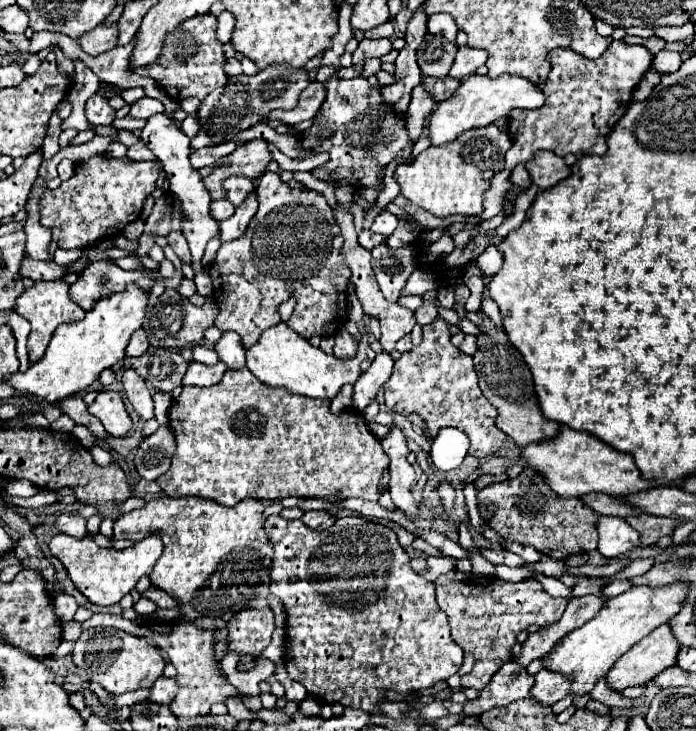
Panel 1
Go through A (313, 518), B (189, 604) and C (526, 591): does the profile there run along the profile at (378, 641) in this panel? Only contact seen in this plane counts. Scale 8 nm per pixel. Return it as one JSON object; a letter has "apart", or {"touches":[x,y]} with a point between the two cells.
{"A":{"touches":[315,527]},"B":{"touches":[272,554]},"C":{"touches":[447,620]}}

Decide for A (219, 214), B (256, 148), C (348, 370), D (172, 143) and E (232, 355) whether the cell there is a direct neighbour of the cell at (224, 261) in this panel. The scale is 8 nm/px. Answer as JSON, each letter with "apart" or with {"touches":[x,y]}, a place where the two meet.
{"A":"apart","B":{"touches":[261,175]},"C":{"touches":[261,335]},"D":{"touches":[211,284]},"E":{"touches":[238,335]}}

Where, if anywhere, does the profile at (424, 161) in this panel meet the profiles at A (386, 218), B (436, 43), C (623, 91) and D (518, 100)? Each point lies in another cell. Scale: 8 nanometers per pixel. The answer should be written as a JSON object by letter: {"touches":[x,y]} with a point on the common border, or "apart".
{"A":"apart","B":"apart","C":{"touches":[495,173]},"D":{"touches":[461,133]}}

